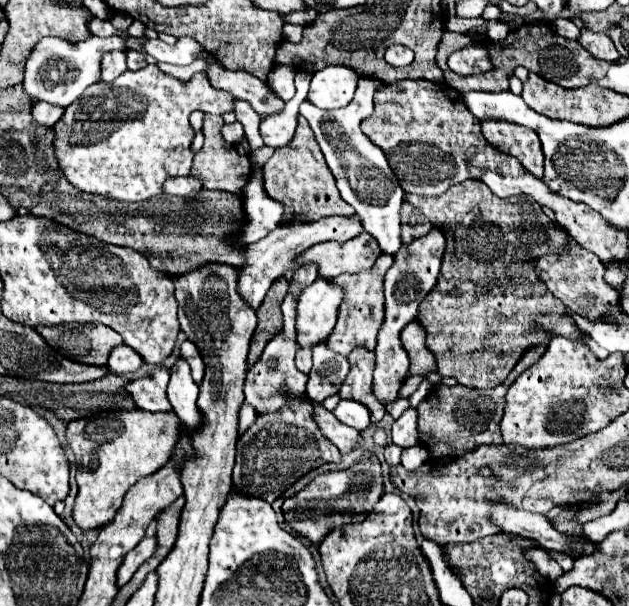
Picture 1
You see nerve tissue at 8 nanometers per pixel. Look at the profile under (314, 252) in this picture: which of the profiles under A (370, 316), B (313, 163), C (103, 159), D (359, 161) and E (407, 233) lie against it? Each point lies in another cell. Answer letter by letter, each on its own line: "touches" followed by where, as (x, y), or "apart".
A: touches (357, 272)
B: apart
C: apart
D: touches (374, 240)
E: apart

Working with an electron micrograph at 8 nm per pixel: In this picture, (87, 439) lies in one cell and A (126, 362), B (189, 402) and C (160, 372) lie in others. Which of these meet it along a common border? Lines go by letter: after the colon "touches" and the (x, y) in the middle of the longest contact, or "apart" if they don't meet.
A: apart
B: touches (179, 417)
C: touches (152, 411)

